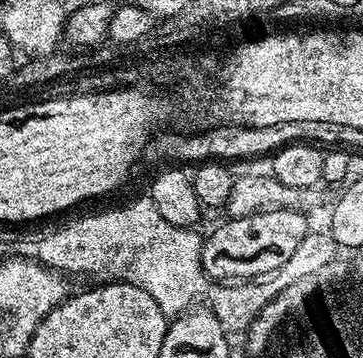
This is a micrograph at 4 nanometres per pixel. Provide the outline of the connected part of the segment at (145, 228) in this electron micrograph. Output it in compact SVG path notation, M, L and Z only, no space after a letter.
M144 195L137 201L130 202L129 205L120 205L117 209L106 210L105 213L92 213L89 217L80 217L77 221L62 226L57 233L42 238L30 253L40 264L65 275L81 273L84 277L100 277L96 279L104 283L124 281L127 285L142 287L142 291L146 291L146 295L150 295L150 299L154 299L154 303L162 307L165 317L169 319L179 317L193 303L203 302L200 300L205 297L209 301L205 302L220 322L225 327L232 328L233 325L237 331L243 331L248 327L258 313L278 295L280 285L284 285L284 281L292 281L296 273L304 273L304 269L308 269L308 257L298 257L294 254L282 269L277 269L275 273L265 276L259 283L221 283L212 280L204 272L204 264L200 258L203 250L204 237L201 234L196 234L192 229L179 229L166 223L166 219L158 215L158 207L154 207L151 196Z

